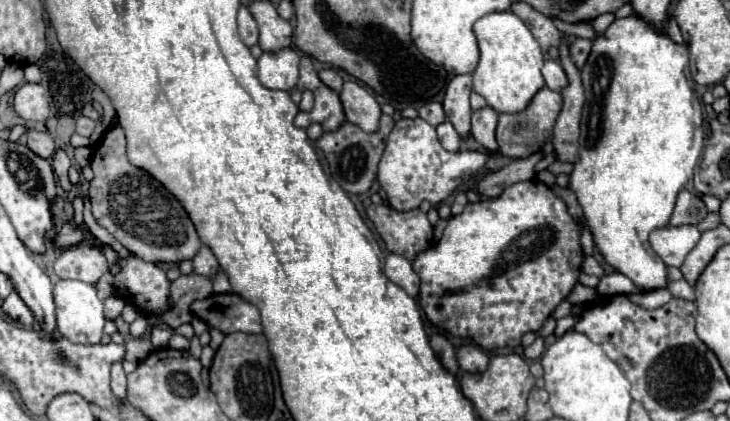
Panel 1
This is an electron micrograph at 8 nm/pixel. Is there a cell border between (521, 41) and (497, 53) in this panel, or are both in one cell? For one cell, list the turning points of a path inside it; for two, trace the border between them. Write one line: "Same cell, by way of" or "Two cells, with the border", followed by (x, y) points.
Same cell, by way of (513, 54)

